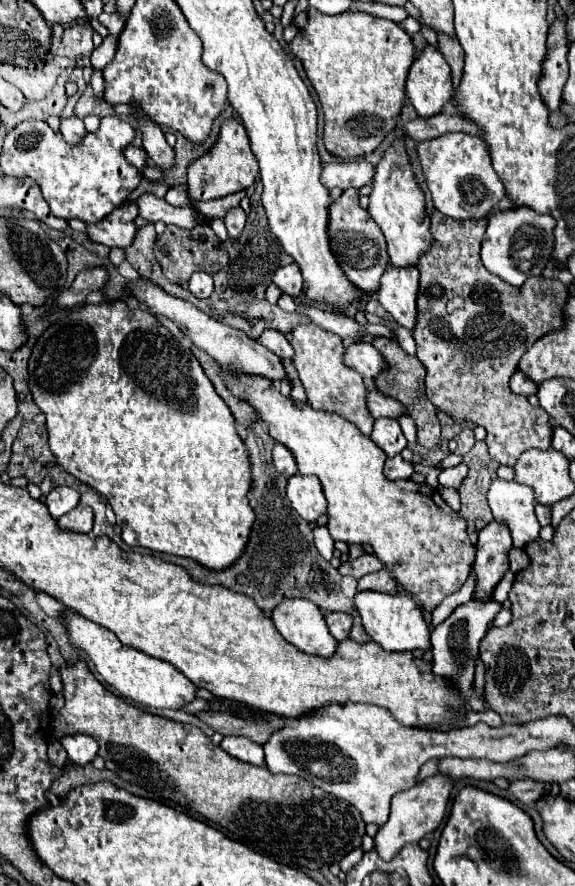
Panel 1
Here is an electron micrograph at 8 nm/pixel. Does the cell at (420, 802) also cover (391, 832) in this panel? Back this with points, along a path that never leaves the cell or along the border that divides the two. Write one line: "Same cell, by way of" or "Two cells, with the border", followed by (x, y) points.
Same cell, by way of (401, 815)

